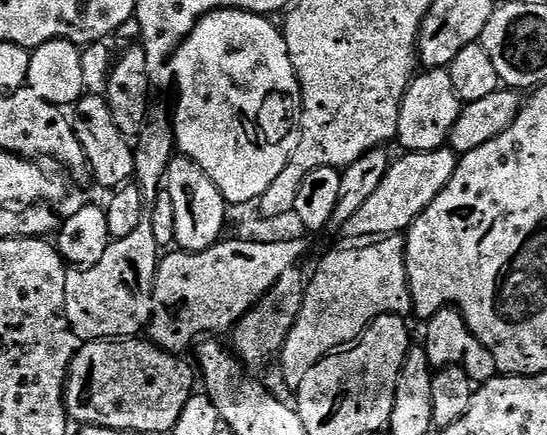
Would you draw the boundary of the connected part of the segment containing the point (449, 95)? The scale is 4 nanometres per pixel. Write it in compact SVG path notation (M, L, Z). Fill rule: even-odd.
M446 67L423 70L412 79L407 92L401 102L401 114L399 115L399 134L397 144L403 147L404 153L408 152L428 152L444 147L451 139L451 131L455 128L455 123L459 117L461 101L458 93L455 92L453 78Z

